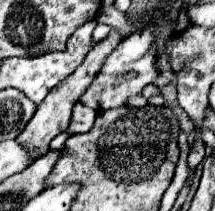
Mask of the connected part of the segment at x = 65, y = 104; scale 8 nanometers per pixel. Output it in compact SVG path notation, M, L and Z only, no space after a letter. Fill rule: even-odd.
M112 30L108 38L104 38L100 44L96 44L94 50L90 50L90 54L84 58L84 62L68 76L64 78L58 86L54 86L48 96L44 98L44 102L38 106L36 114L32 116L32 120L28 122L28 126L20 132L20 136L16 140L20 140L20 144L24 144L24 148L36 148L36 158L38 156L44 156L44 152L48 152L48 144L54 136L58 136L60 132L66 132L68 124L70 124L70 118L72 118L72 106L78 102L78 98L84 94L84 90L90 86L90 82L96 78L100 66L104 64L106 56L112 52L112 48L116 48L124 38Z

